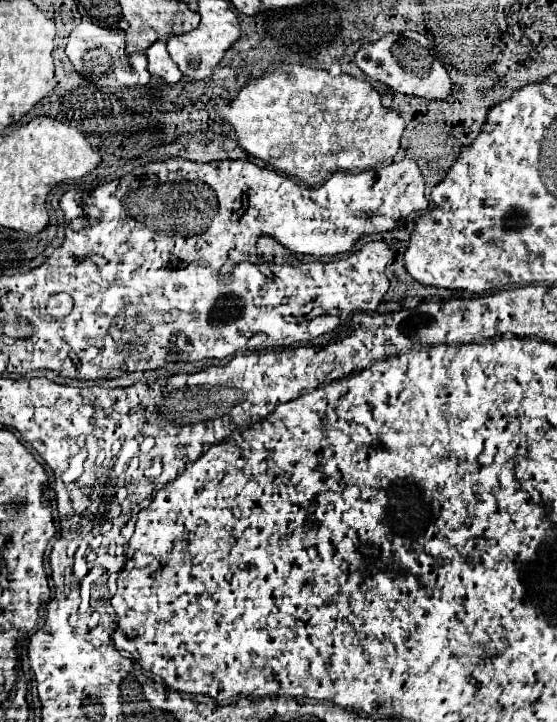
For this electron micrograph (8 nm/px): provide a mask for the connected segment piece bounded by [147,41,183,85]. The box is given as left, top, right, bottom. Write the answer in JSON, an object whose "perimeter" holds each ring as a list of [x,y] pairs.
{"perimeter":[[[157,41],[147,49],[147,59],[149,59],[149,73],[159,77],[163,83],[175,85],[181,81],[183,75],[177,69],[177,65],[173,63],[171,55],[167,53],[163,41]]]}

